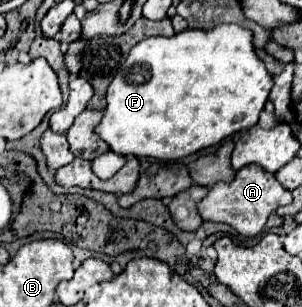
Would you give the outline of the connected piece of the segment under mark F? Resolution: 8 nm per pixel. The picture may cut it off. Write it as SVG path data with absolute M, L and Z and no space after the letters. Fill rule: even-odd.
M223 24L223 26L215 26L211 30L183 30L179 34L173 34L171 38L167 36L151 36L147 40L141 40L139 44L135 44L127 56L127 60L123 62L123 66L119 68L117 76L113 78L109 90L107 90L107 108L105 108L105 116L101 120L101 124L95 128L95 132L109 144L109 148L115 154L123 154L123 156L137 156L137 158L157 158L157 160L179 160L185 158L193 152L199 152L203 148L215 146L219 144L223 138L247 130L251 126L257 124L259 114L269 98L269 92L273 88L273 76L269 74L265 62L255 54L255 44L253 44L253 32L247 28L241 28L237 24Z

